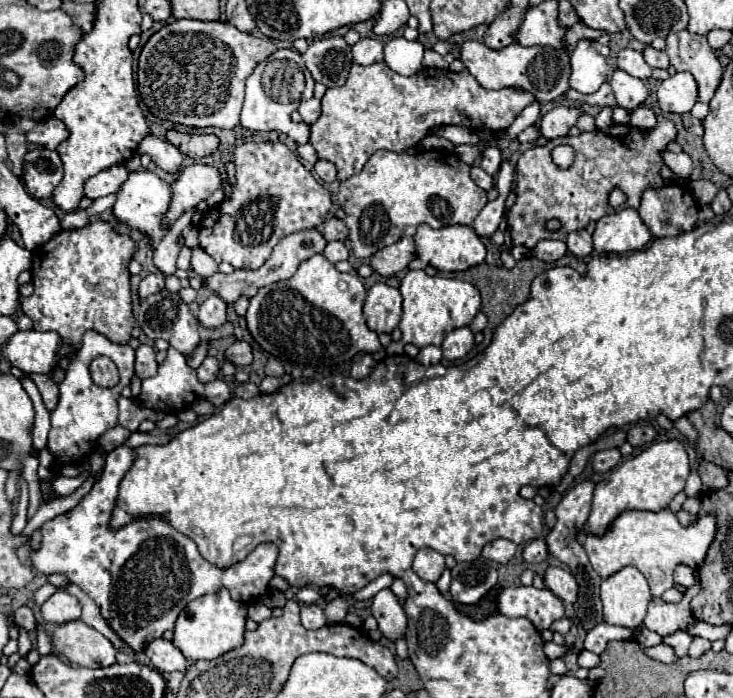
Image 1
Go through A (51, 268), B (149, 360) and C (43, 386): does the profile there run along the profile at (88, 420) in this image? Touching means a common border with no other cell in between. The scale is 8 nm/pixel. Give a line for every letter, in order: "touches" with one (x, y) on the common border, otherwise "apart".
A: touches (101, 334)
B: touches (134, 361)
C: touches (58, 398)

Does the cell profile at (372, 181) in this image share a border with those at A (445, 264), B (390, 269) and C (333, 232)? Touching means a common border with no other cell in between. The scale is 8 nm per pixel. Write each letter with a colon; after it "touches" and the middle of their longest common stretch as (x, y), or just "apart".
A: touches (441, 227)
B: touches (390, 244)
C: touches (346, 229)

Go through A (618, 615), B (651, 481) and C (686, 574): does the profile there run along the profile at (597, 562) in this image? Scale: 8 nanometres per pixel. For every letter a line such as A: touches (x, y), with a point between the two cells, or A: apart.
A: touches (639, 570)
B: touches (621, 512)
C: touches (677, 565)

